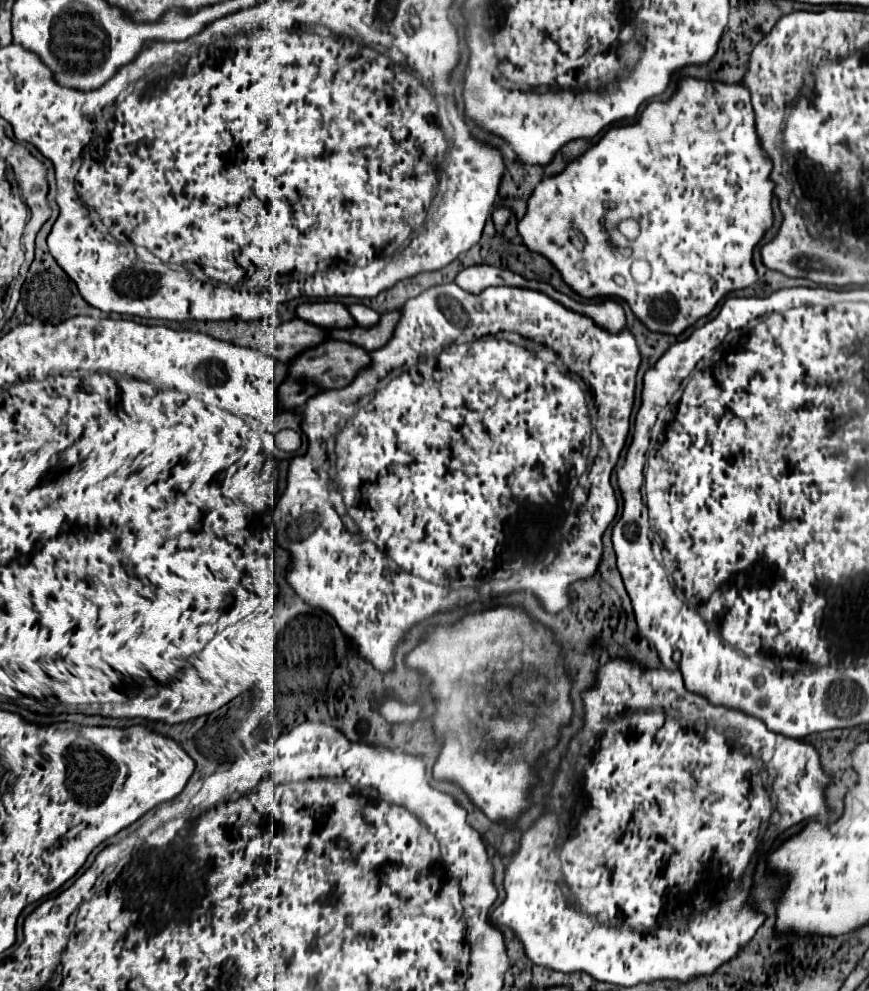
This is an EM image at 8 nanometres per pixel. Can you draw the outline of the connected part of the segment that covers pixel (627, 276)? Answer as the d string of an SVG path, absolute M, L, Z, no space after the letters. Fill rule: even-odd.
M684 76L678 80L678 88L676 92L672 94L672 98L668 102L650 102L644 112L640 114L638 122L636 124L626 124L626 126L612 126L604 136L602 140L588 148L588 152L584 152L580 158L572 160L564 172L556 174L556 176L550 176L542 182L536 184L532 196L528 198L528 206L526 206L526 214L524 218L518 222L518 234L522 236L522 242L524 246L530 250L530 252L536 252L536 254L542 254L544 258L548 258L552 262L552 266L560 272L562 280L582 298L622 298L628 302L630 310L634 312L634 316L650 330L650 332L660 332L660 334L672 334L672 336L678 336L682 334L688 326L692 326L698 318L702 316L708 316L716 304L732 290L740 290L740 288L748 288L752 286L756 280L758 280L758 272L752 264L752 254L754 254L754 248L756 244L762 240L762 236L766 234L768 228L772 228L772 222L774 222L774 212L772 212L772 196L774 196L774 182L770 180L770 172L772 172L772 160L770 156L766 154L766 150L762 148L760 144L760 138L758 138L758 132L756 132L756 122L754 122L754 110L752 110L752 104L750 104L750 92L748 88L744 88L742 82L738 84L724 84L724 82L708 82L708 80L698 80L698 78L690 78L690 76ZM716 114L726 114L728 116L728 124L724 128L716 128L714 124L714 116ZM600 208L604 208L604 216L612 216L614 212L628 212L628 216L638 216L642 218L642 226L640 226L640 236L634 240L632 244L632 258L644 258L648 264L650 264L650 278L648 282L644 284L636 284L632 280L632 274L630 274L630 264L632 260L628 256L624 256L620 250L612 248L610 242L608 242L608 236L600 224ZM574 224L582 224L584 232L582 232L582 238L584 238L584 246L578 248L572 240L570 240L570 228Z

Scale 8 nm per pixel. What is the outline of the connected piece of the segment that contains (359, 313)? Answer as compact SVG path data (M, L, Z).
M352 304L352 306L348 306L348 310L352 312L356 324L362 326L362 328L372 328L380 320L380 314L378 312L374 312L372 308L366 308L362 304Z

